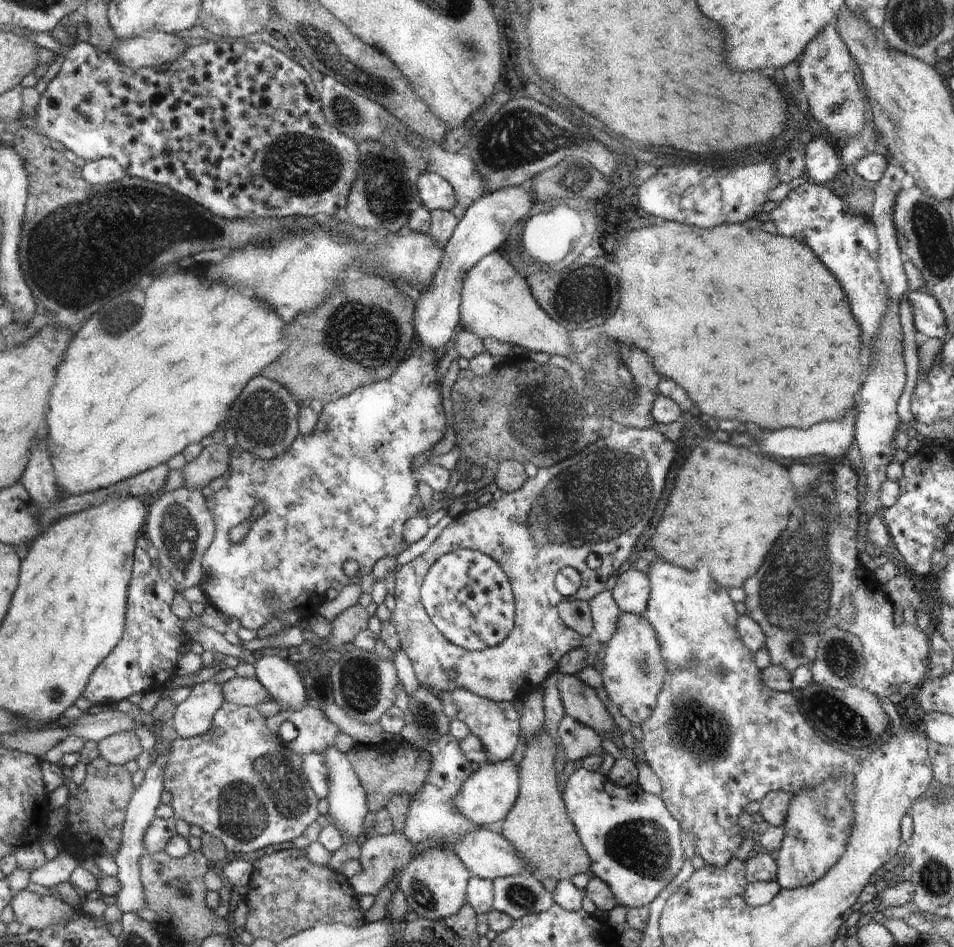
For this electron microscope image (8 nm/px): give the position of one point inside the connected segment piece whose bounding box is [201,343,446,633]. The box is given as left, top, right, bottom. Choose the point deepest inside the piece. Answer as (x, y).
(341, 494)

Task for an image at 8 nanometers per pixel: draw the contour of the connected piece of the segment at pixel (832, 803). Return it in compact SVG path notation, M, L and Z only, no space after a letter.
M832 777L817 787L804 789L796 793L791 799L783 825L783 840L780 849L775 853L779 864L778 885L782 889L796 889L809 887L823 879L825 875L843 857L846 852L846 843L851 837L853 822L853 805L855 786L852 780L844 777Z

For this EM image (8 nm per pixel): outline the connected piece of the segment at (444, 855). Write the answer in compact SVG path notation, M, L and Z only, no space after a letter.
M434 847L416 854L406 869L398 876L395 885L405 895L409 910L432 923L456 915L466 902L466 882L470 870L458 856L446 847Z

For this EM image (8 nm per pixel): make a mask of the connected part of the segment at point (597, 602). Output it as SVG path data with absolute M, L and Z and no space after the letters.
M606 589L595 599L590 600L589 606L593 621L593 636L601 644L606 644L616 631L621 611L613 600L611 592Z

